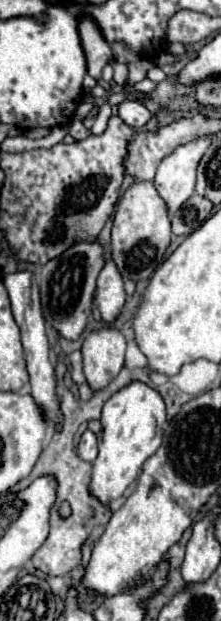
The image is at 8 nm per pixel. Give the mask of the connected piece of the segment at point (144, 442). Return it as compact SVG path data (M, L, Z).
M131 381L115 395L111 395L101 413L101 439L99 439L99 455L93 461L93 479L91 493L105 505L111 499L123 495L123 491L137 479L137 473L143 469L143 463L159 449L163 437L165 423L165 401L159 391L151 389L141 381Z

